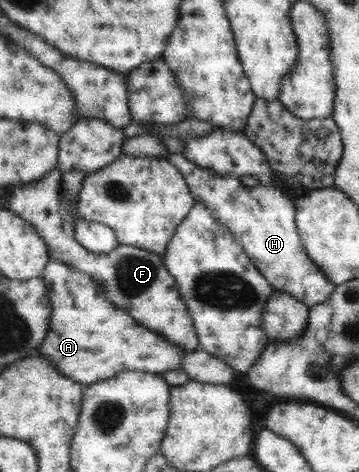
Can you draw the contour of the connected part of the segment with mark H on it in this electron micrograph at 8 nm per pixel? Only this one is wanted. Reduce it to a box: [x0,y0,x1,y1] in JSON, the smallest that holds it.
[166,153,335,306]

